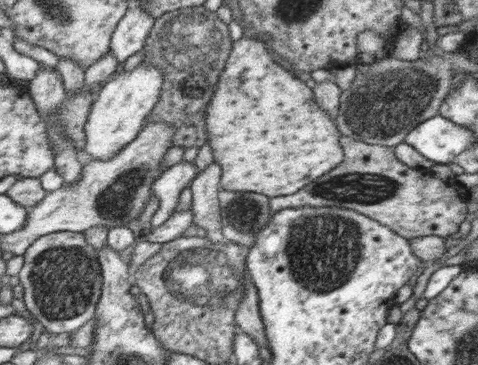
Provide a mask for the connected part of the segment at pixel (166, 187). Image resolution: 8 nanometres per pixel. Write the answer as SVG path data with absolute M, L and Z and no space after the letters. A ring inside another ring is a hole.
M184 161L166 168L152 184L153 193L159 199L159 208L151 219L149 228L157 229L168 218L180 200L181 191L192 183L198 173L198 168L194 162Z

